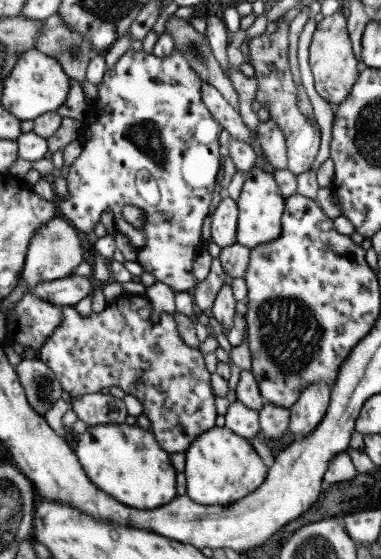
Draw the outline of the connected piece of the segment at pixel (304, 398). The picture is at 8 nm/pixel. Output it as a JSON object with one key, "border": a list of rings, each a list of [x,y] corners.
{"border":[[[310,384],[300,392],[298,399],[289,406],[288,430],[295,440],[304,438],[313,431],[329,403],[329,388],[326,384]]]}

